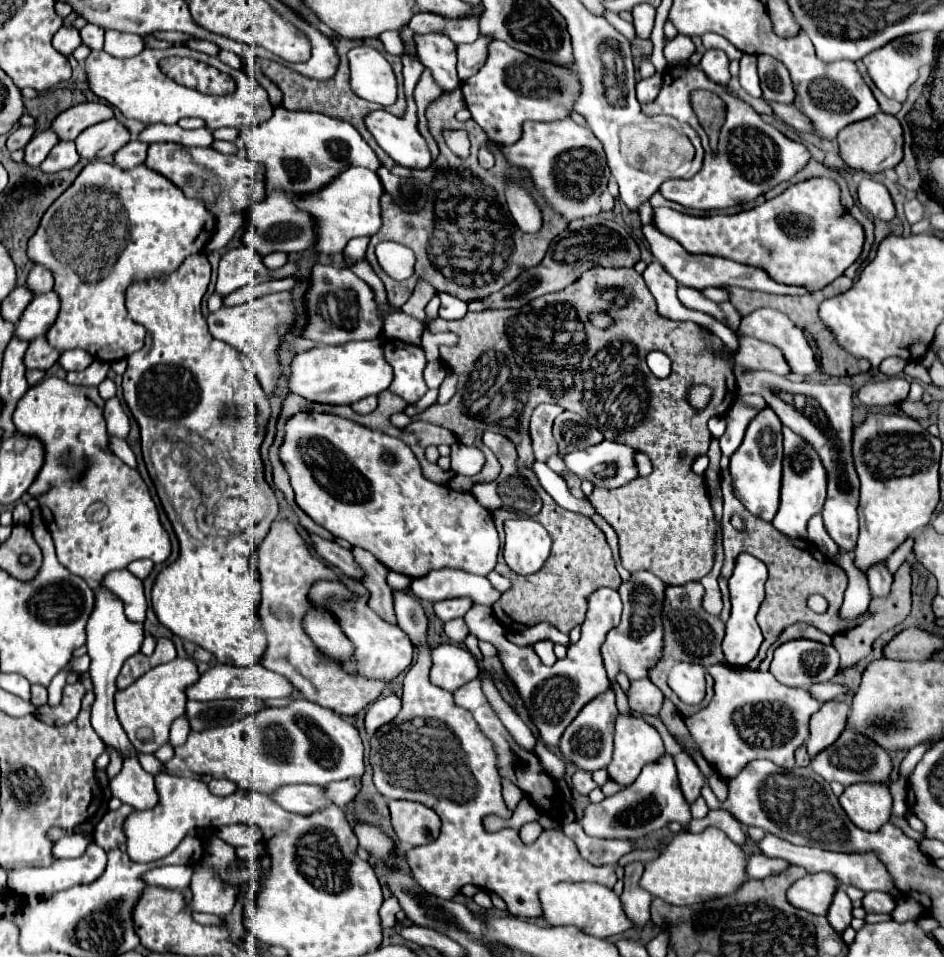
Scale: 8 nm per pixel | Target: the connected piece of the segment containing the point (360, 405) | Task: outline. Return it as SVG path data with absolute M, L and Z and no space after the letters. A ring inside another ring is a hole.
M369 396L369 398L363 398L363 400L357 400L353 406L353 412L357 414L369 414L377 408L377 396Z

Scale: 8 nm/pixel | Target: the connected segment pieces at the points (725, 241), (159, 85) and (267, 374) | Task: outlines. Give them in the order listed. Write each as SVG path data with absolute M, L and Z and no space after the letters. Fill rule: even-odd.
M809 178L789 186L783 194L733 216L687 216L671 208L655 208L655 226L673 236L691 254L713 254L741 264L763 268L773 280L781 284L803 286L807 292L817 292L841 276L859 256L865 242L863 226L841 204L841 188L831 178Z
M191 48L143 50L141 54L137 54L133 58L123 58L123 60L107 54L105 50L93 50L85 60L89 86L99 98L103 98L111 106L119 108L125 118L133 118L133 120L139 120L145 124L164 123L172 125L178 123L182 118L187 118L187 116L195 116L195 118L203 118L207 122L209 130L217 130L221 126L261 124L261 122L269 120L269 116L273 114L273 106L269 100L265 100L265 104L269 104L269 108L265 108L265 112L261 112L261 108L253 108L253 96L267 96L267 92L247 72L245 72L245 80L249 80L249 84L253 84L253 88L257 88L257 92L241 92L241 88L237 88L235 94L213 96L213 94L195 92L193 88L179 86L177 82L167 78L159 70L159 62L165 56L191 56L195 60L201 60L209 66L217 68L217 70L229 72L229 66L223 64L219 58L207 56L207 54L191 50Z
M277 292L253 298L239 306L223 306L217 312L209 312L207 324L213 338L231 344L235 350L245 354L251 364L257 380L261 382L263 390L267 394L273 394L277 388L277 380L281 378L283 370L279 364L277 348L287 332L291 332L295 322L295 304L291 298L291 292Z

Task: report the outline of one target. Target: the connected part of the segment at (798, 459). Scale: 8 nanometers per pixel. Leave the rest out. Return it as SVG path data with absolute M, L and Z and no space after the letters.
M783 426L783 486L781 486L781 506L773 520L773 526L789 538L807 538L807 520L821 512L821 504L827 494L827 470L813 450L813 446L795 434L791 428Z

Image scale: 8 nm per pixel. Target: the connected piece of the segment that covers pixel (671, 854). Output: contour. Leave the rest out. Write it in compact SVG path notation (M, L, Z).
M705 828L701 834L679 832L665 848L665 852L647 862L641 886L655 898L663 898L669 904L685 906L707 902L717 896L729 896L747 880L745 872L747 854L741 846L733 844L719 828Z

